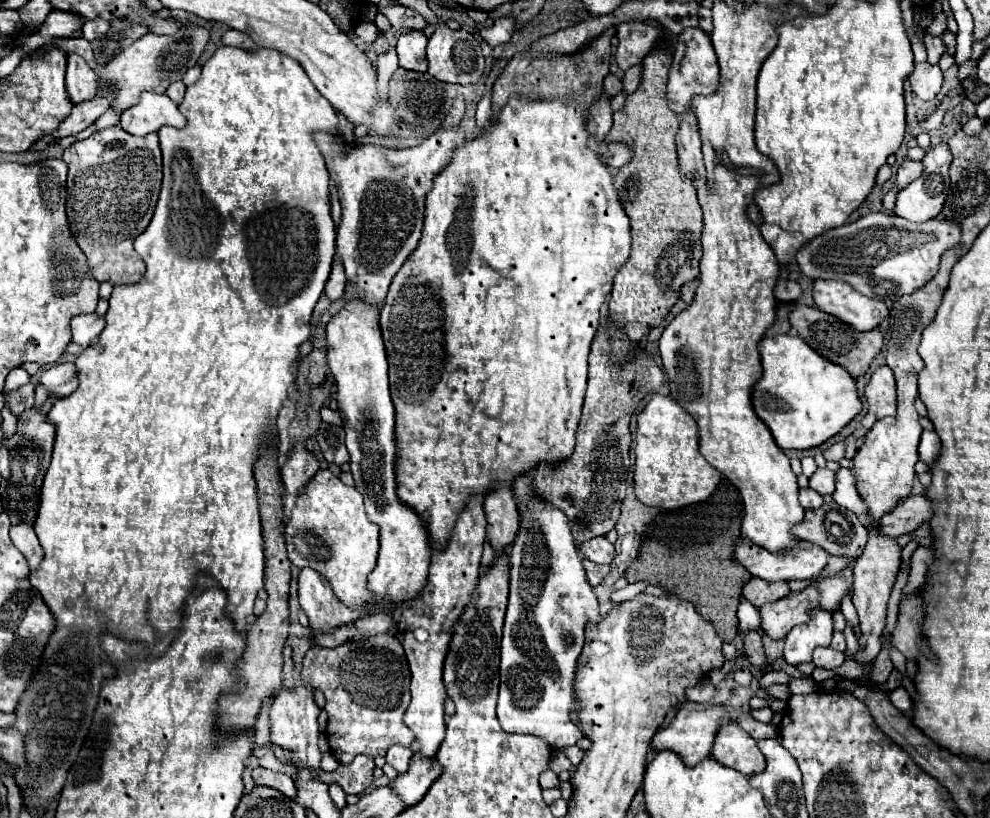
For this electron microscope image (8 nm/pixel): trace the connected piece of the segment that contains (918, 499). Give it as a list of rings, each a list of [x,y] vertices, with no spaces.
[[[913,495],[903,499],[903,503],[899,503],[895,509],[887,511],[879,521],[879,529],[883,535],[893,539],[915,531],[921,523],[929,521],[929,517],[931,517],[929,499],[925,495]]]

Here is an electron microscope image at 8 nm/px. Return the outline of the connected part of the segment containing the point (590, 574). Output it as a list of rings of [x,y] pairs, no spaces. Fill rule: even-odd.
[[[583,559],[583,567],[585,567],[587,581],[591,587],[597,587],[603,581],[603,577],[609,573],[609,565],[597,565],[589,559]]]

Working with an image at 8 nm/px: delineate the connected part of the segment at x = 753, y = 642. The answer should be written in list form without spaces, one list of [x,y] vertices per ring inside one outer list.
[[[747,631],[743,635],[743,653],[751,661],[751,665],[755,665],[761,671],[767,671],[765,653],[763,653],[763,645],[761,645],[761,633]]]

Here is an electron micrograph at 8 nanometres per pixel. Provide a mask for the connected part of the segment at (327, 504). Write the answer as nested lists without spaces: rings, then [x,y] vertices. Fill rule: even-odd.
[[[329,469],[317,471],[295,497],[295,507],[285,527],[285,543],[291,563],[299,569],[309,567],[323,575],[341,603],[361,607],[371,597],[367,575],[375,569],[379,527],[369,521],[361,493],[341,483]]]

